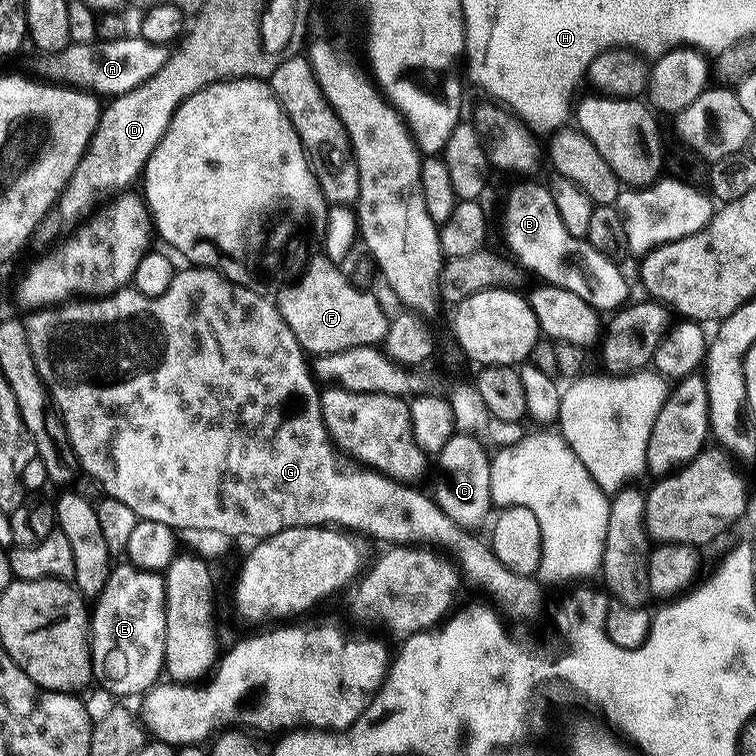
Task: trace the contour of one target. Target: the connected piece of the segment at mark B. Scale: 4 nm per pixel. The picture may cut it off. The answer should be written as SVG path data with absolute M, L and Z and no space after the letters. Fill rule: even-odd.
M524 182L516 185L508 194L504 208L504 238L512 250L511 255L524 267L524 265L536 272L547 285L555 288L570 290L586 300L592 308L599 312L615 311L625 305L629 299L628 282L620 272L620 266L608 256L598 253L588 244L587 239L579 238L570 234L558 217L558 210L553 202L553 195L550 194L547 185L534 182Z

